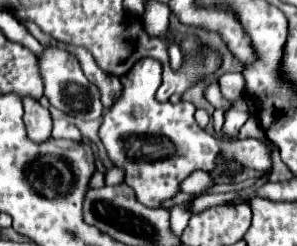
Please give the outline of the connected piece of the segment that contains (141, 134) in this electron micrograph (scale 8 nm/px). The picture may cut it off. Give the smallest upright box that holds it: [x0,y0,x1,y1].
[100,58,272,208]

